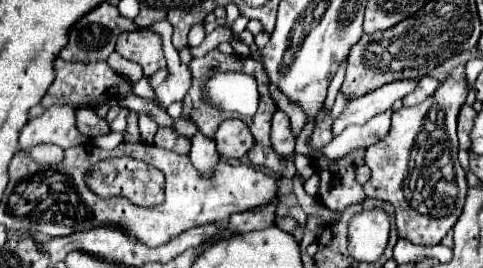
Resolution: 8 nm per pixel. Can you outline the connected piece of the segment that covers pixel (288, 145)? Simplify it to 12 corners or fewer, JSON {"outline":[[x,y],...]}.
{"outline":[[282,109],[272,119],[272,143],[280,155],[294,153],[290,117]]}

